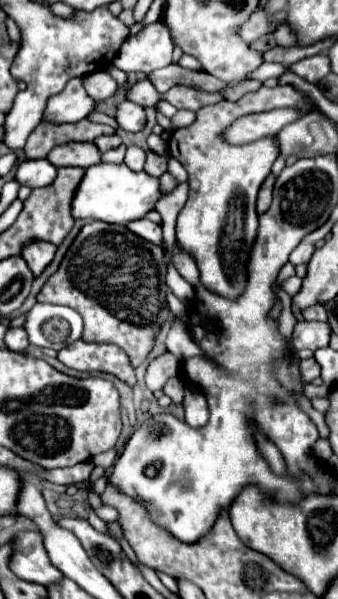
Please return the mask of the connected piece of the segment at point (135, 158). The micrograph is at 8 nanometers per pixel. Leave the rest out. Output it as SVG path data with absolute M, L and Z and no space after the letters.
M127 147L125 165L131 171L143 171L143 163L145 163L145 151L141 147Z

